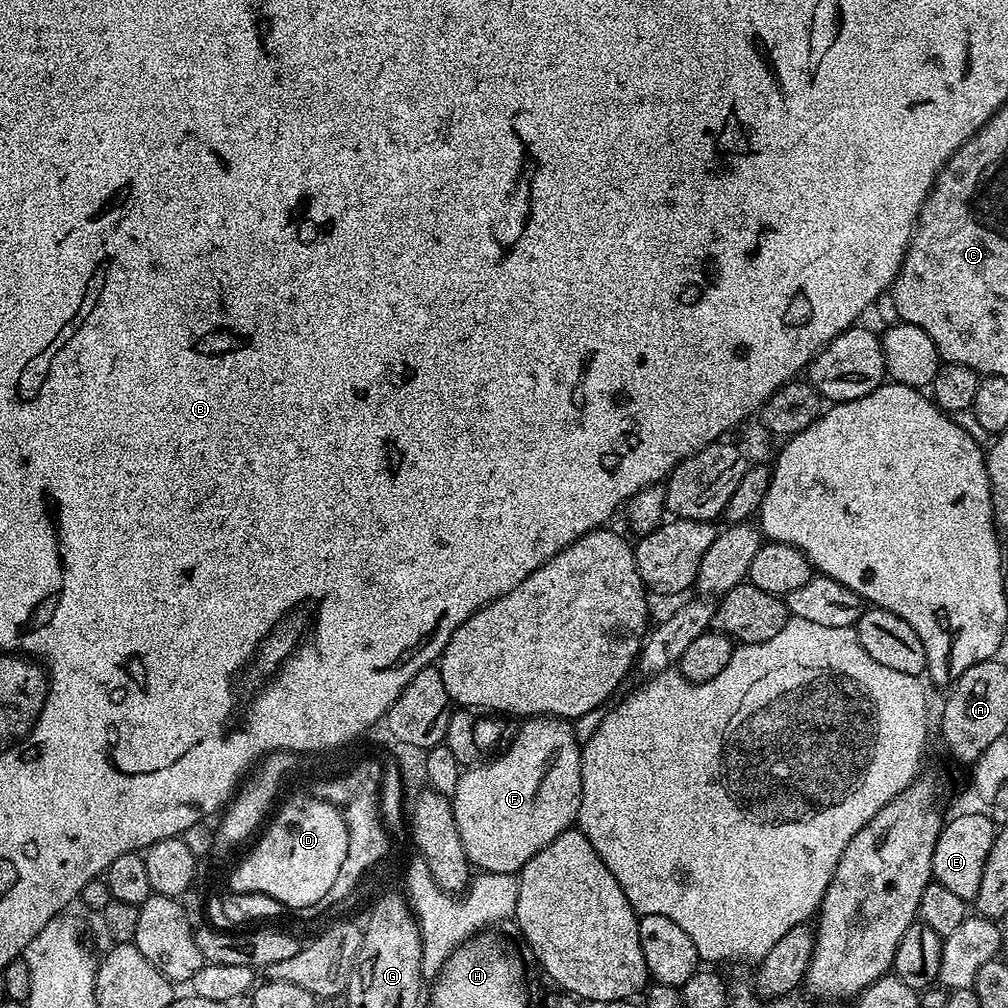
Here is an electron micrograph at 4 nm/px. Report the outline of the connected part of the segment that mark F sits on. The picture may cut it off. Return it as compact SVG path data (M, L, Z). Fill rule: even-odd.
M549 716L529 717L521 724L506 752L501 751L461 771L458 786L450 797L463 849L469 863L479 871L517 873L538 850L544 849L558 834L567 831L579 817L582 748L571 730L573 727L559 717Z

